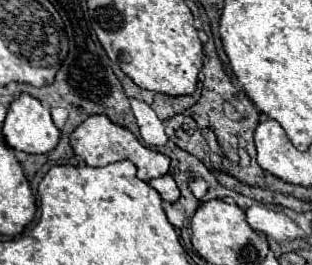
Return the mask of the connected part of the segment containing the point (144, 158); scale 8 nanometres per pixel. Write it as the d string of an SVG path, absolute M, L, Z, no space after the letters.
M104 114L86 118L86 120L72 132L72 136L70 136L70 146L72 146L74 154L80 156L88 166L108 166L108 164L118 162L118 160L130 160L130 162L138 168L138 174L136 174L136 176L138 176L140 180L144 180L144 182L148 182L148 180L152 180L152 178L164 176L164 174L168 172L168 166L170 166L170 158L168 158L168 156L164 156L164 154L160 154L160 152L156 152L156 150L152 150L152 148L142 146L142 144L138 142L138 138L136 138L130 130L126 130L126 128L122 128L122 126L118 126L118 124L114 124L114 122L112 122L108 116L104 116Z

